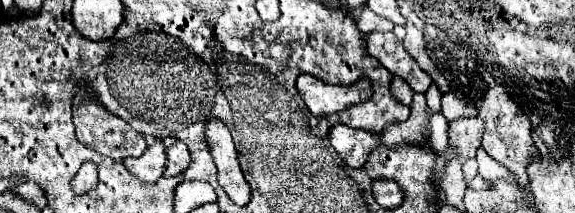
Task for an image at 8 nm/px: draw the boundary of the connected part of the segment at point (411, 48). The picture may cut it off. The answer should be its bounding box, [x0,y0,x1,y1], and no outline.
[403,22,449,92]

